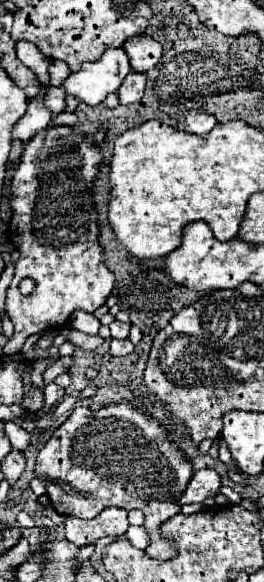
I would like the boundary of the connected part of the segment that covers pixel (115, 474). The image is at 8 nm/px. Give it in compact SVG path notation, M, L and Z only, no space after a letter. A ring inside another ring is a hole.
M137 402L109 404L99 410L75 408L39 450L35 462L35 476L47 480L47 496L51 506L63 516L73 514L93 518L103 508L111 506L143 510L143 526L151 538L147 554L157 560L167 560L175 554L173 544L161 538L159 526L169 520L169 516L181 512L177 498L181 496L181 490L185 490L185 482L189 482L191 474L191 462L179 452L163 426L139 408ZM55 478L71 482L71 486L85 492L85 496L63 496L61 488L53 484Z

